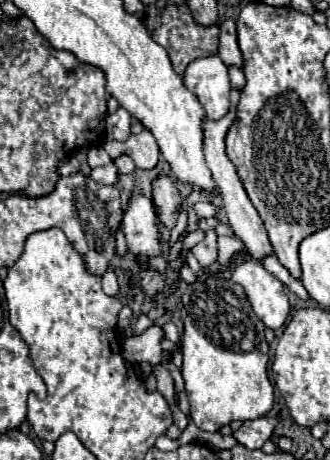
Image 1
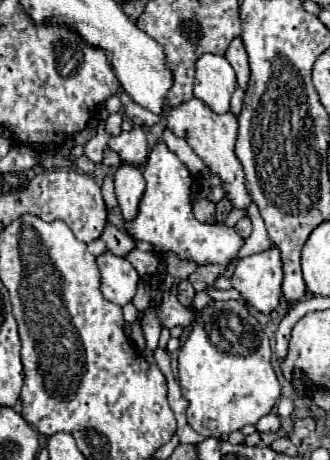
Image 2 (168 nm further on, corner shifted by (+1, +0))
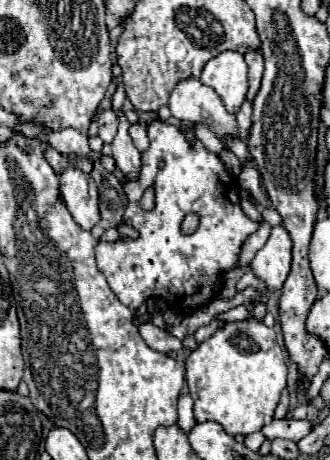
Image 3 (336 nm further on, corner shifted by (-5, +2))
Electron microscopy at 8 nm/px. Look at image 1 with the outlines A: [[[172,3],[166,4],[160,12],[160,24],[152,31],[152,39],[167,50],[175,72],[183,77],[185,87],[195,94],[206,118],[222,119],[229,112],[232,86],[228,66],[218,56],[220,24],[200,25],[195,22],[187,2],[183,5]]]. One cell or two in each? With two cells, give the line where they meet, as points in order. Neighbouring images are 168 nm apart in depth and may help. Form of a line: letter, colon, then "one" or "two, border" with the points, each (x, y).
A: two, border (217, 55), (213, 54), (195, 58), (186, 67), (182, 76)

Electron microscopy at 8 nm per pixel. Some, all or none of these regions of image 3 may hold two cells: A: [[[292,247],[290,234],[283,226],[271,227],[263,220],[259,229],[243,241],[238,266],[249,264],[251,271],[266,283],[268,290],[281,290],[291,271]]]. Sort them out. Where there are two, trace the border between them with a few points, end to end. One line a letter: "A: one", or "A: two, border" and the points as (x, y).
A: two, border (271, 227), (267, 239), (255, 252), (249, 264)

